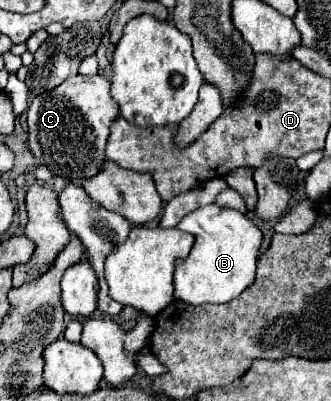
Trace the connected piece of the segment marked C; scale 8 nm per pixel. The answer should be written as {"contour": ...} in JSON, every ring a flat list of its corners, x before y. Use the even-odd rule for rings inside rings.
{"contour":[[84,75,70,77,54,91,36,95,28,105,28,147,54,175,80,183,82,179,96,175,106,161,104,147,110,133,108,125,118,113,118,105,114,105,114,99,110,97,110,81,102,75,90,79],[74,133,76,137,72,137]]}

